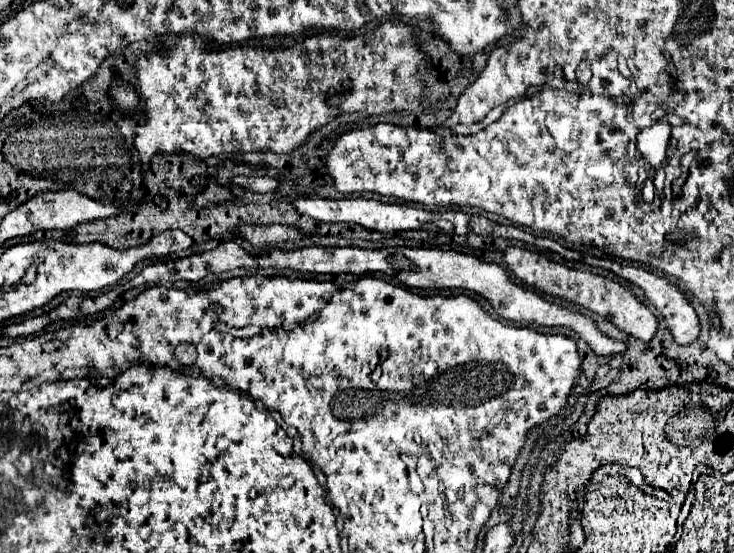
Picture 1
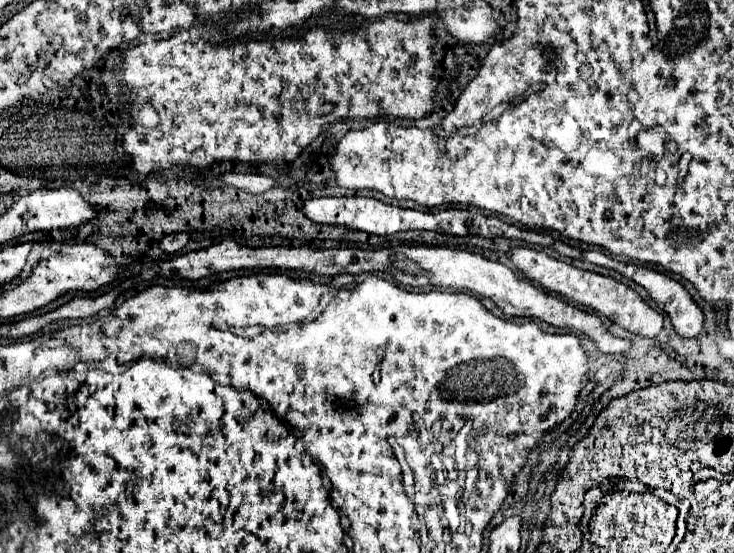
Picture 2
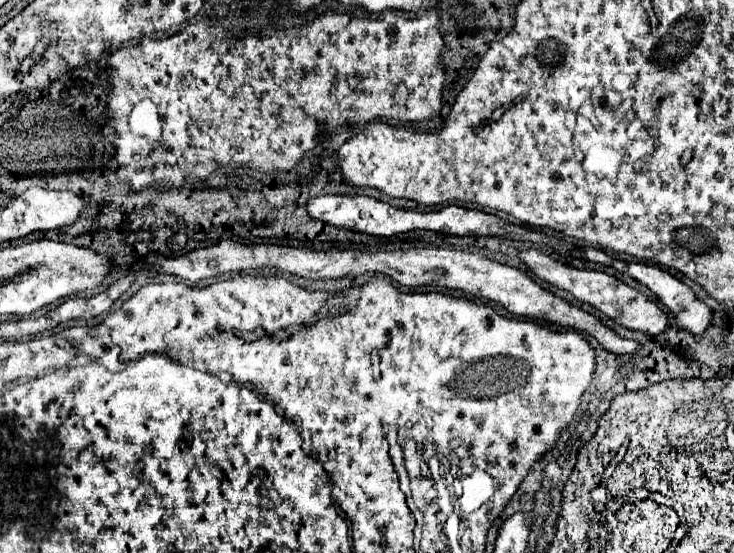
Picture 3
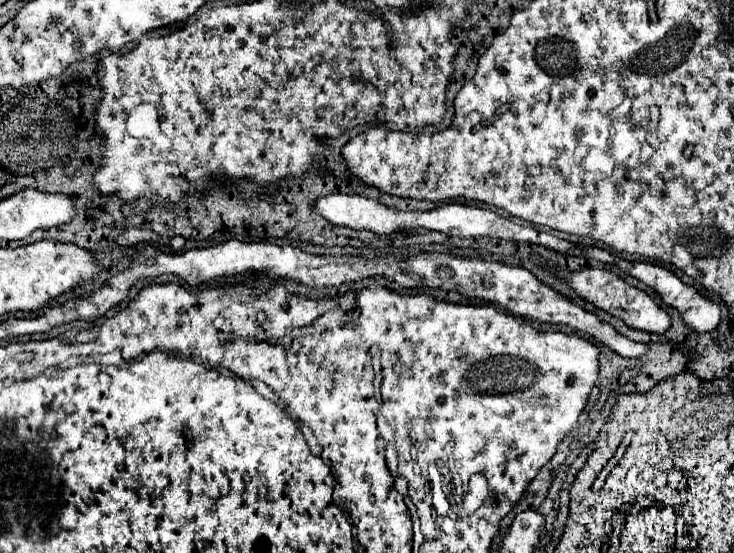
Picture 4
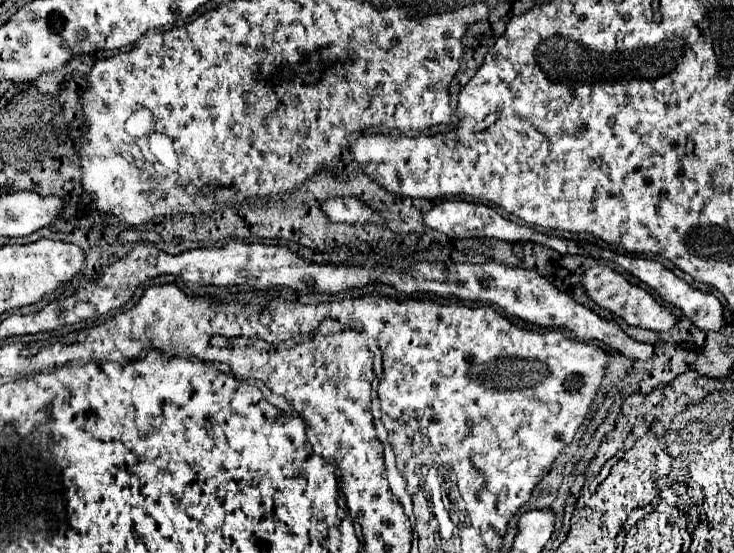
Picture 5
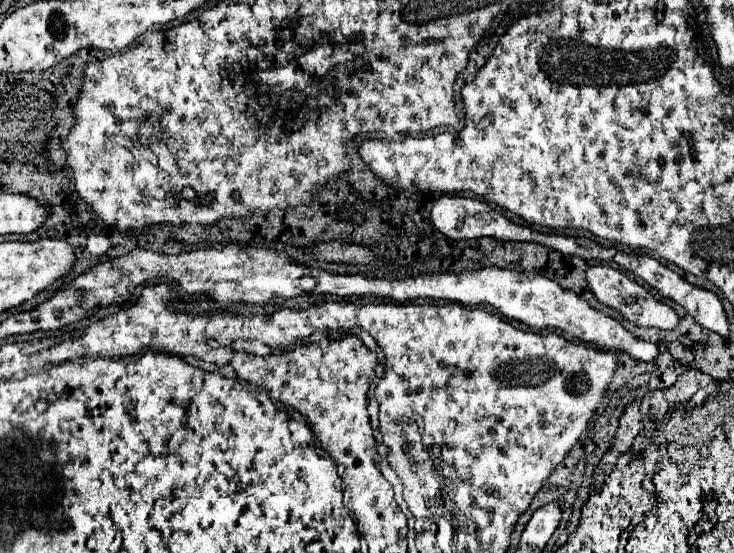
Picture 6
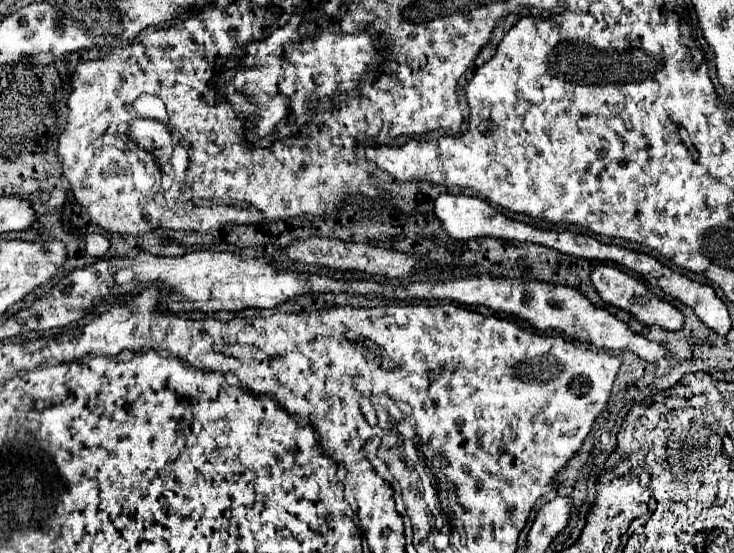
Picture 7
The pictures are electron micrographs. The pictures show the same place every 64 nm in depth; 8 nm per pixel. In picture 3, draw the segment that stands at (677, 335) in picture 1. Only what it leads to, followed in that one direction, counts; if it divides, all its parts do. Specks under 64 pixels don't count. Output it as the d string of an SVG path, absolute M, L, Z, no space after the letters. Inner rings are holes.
M614 260L614 268L616 268L618 272L630 270L630 278L634 278L634 280L642 282L644 286L648 286L648 288L652 290L652 294L656 294L656 298L658 298L664 306L670 308L670 312L672 312L674 318L676 318L676 324L678 324L682 330L686 330L686 332L690 332L690 334L702 334L702 332L710 326L712 310L710 310L706 304L702 304L702 302L694 296L694 292L692 292L686 284L682 284L678 278L674 278L670 272L664 272L664 270L660 270L658 266L640 264L640 262L630 262L630 264L628 264L628 262L622 262L622 260Z

